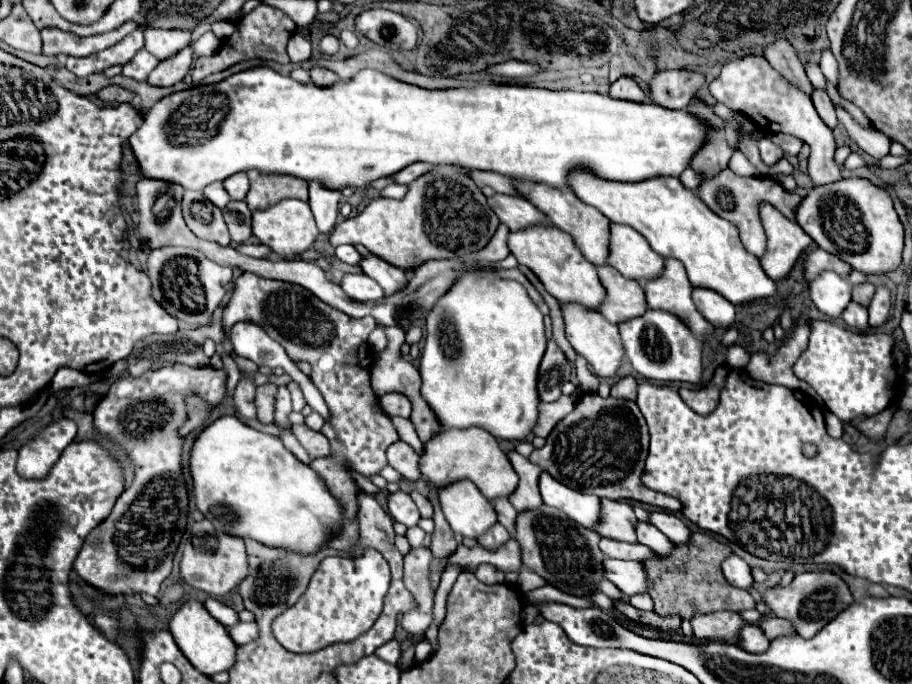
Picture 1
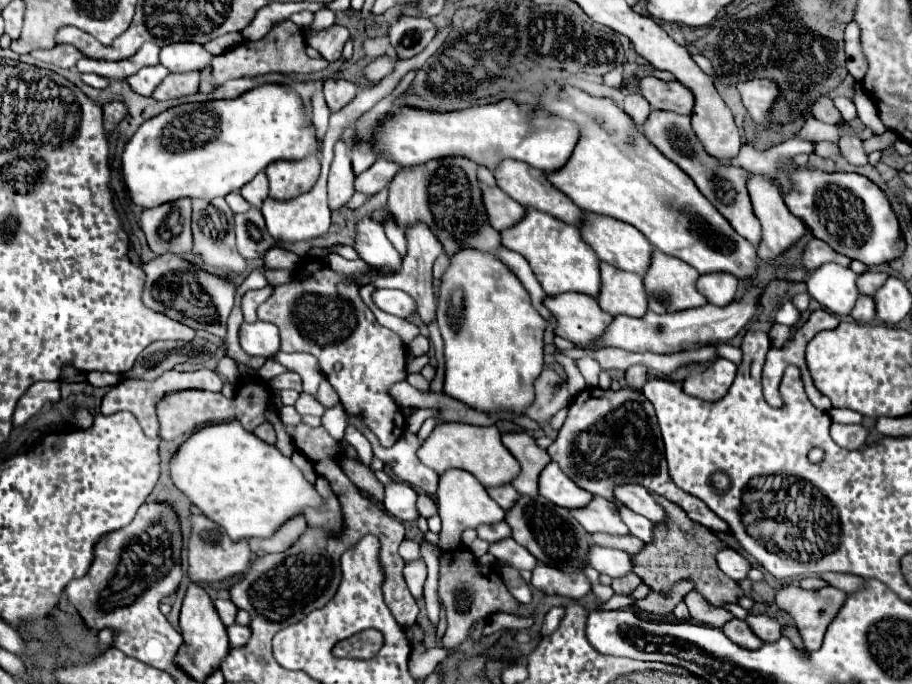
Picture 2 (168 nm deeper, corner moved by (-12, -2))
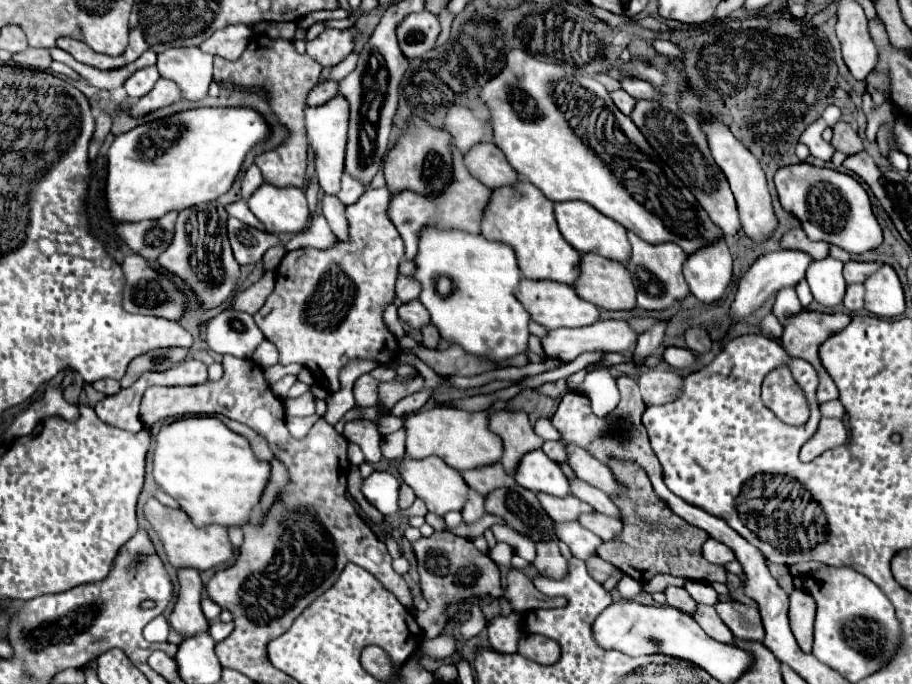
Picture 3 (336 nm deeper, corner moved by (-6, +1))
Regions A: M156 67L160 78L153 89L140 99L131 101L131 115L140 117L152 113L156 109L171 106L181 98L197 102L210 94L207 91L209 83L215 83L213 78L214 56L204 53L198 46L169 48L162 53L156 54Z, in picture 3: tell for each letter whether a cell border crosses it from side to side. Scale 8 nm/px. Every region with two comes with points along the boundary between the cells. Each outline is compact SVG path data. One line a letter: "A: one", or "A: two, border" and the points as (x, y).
A: two, border (160, 77), (172, 80), (180, 89), (182, 97)

